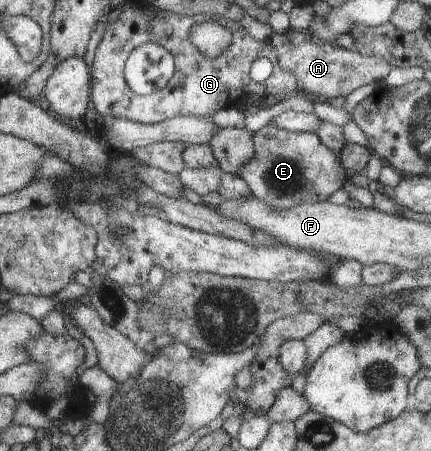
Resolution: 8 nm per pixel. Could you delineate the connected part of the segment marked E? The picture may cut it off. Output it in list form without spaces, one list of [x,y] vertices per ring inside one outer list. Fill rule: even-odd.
[[[267,124],[252,136],[255,154],[244,167],[240,167],[238,177],[247,184],[251,195],[266,205],[288,209],[302,203],[317,203],[325,201],[342,187],[346,171],[342,169],[340,153],[323,144],[317,133],[288,132]]]

